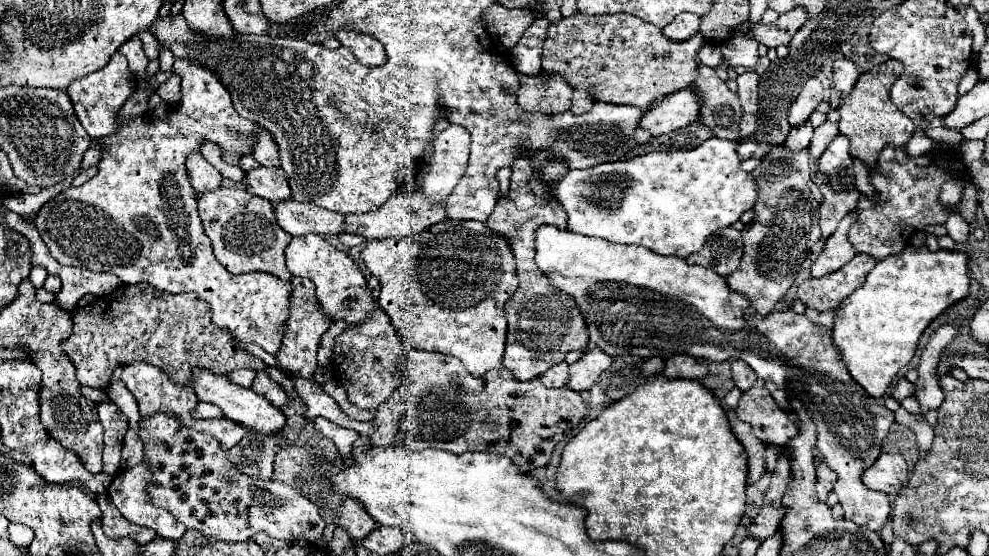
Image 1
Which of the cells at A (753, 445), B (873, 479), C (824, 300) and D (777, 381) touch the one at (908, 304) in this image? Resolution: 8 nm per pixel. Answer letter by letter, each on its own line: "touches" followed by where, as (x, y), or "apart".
A: apart
B: apart
C: touches (859, 286)
D: touches (848, 369)

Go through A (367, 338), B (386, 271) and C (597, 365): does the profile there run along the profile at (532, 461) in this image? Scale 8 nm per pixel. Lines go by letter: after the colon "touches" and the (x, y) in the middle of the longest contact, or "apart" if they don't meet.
A: touches (383, 402)
B: touches (460, 360)
C: touches (572, 390)

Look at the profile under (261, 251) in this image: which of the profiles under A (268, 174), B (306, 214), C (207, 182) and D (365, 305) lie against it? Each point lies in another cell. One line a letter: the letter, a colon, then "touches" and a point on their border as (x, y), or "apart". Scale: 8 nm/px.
A: touches (259, 196)
B: touches (278, 223)
C: touches (210, 191)
D: touches (285, 258)

